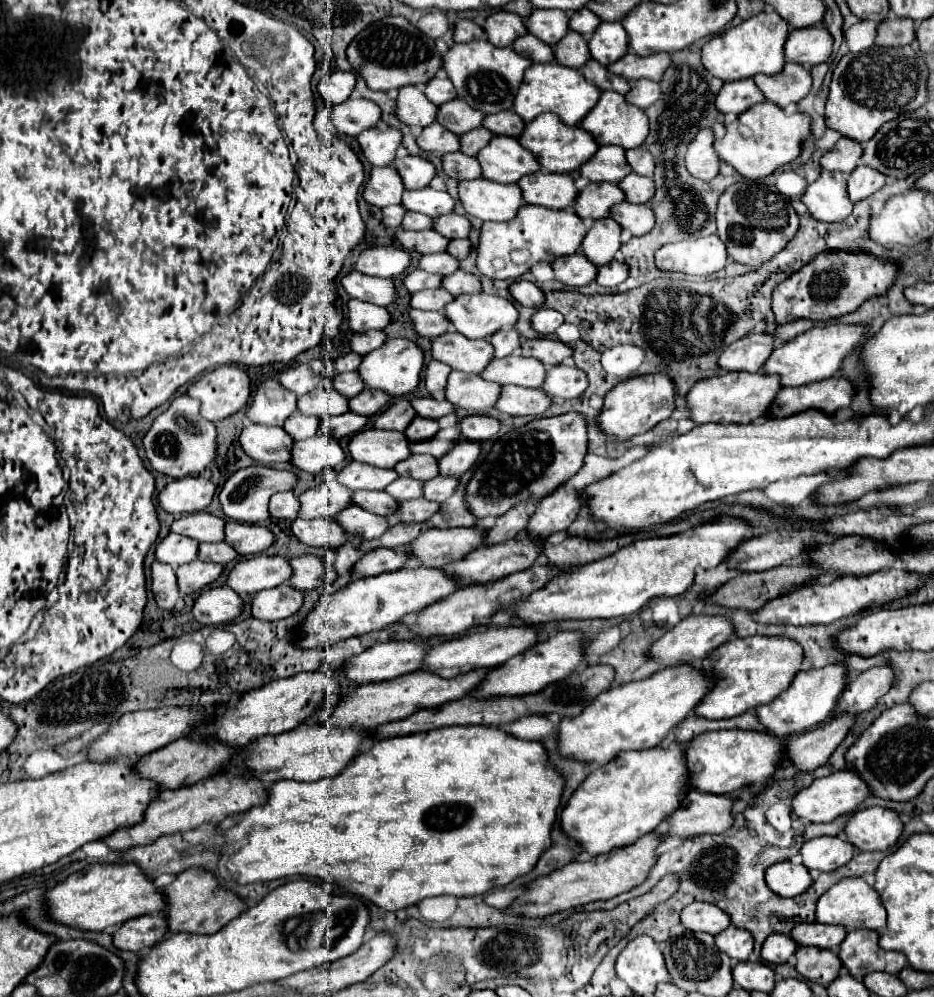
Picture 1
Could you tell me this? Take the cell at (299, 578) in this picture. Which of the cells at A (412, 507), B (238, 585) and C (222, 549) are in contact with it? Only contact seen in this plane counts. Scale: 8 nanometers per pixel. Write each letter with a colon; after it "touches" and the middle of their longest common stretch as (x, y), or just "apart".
A: apart
B: touches (291, 570)
C: apart

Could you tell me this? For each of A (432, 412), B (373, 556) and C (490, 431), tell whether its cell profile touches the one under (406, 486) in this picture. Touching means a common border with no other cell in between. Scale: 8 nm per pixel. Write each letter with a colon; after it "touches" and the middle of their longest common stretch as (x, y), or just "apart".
A: apart
B: apart
C: apart

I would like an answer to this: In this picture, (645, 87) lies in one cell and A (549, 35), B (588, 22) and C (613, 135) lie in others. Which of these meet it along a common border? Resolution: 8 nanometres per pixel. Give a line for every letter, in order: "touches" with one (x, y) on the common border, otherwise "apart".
A: apart
B: apart
C: touches (633, 103)

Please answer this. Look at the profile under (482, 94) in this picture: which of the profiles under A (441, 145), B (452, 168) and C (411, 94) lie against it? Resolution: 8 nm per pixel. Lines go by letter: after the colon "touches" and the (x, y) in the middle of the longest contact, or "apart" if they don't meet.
A: apart
B: apart
C: apart

